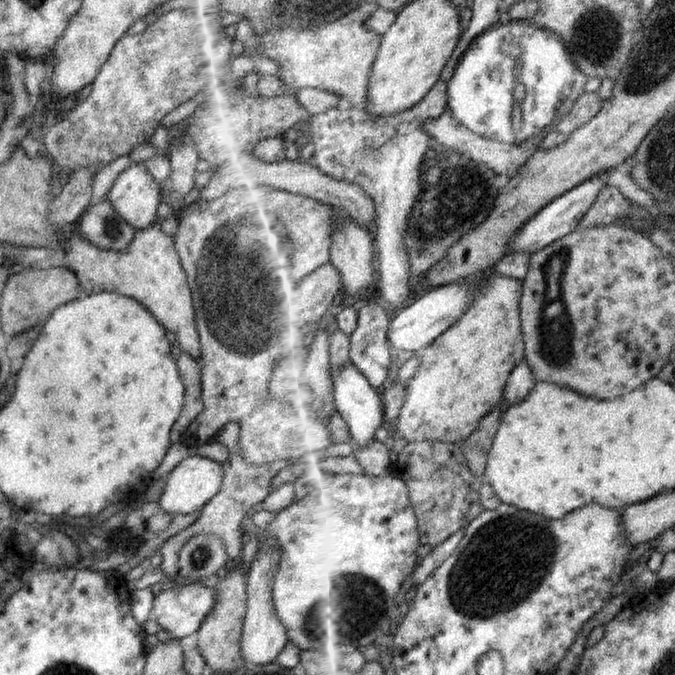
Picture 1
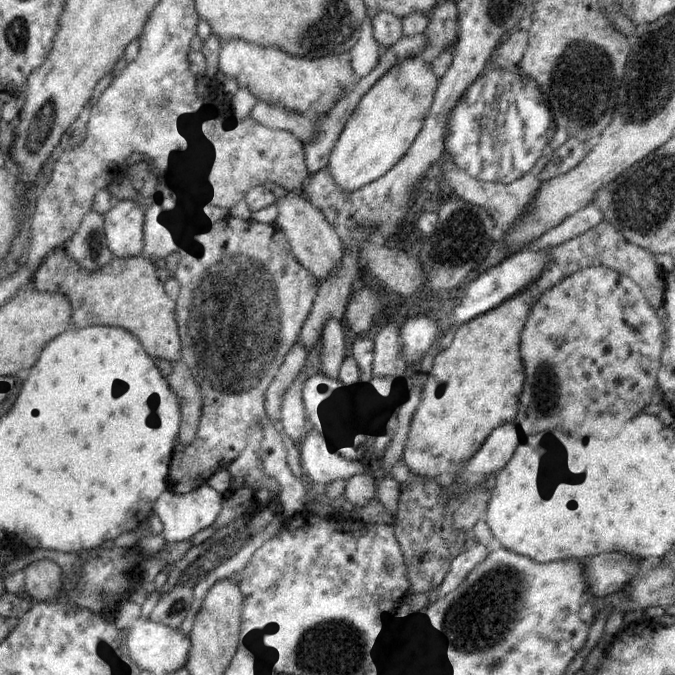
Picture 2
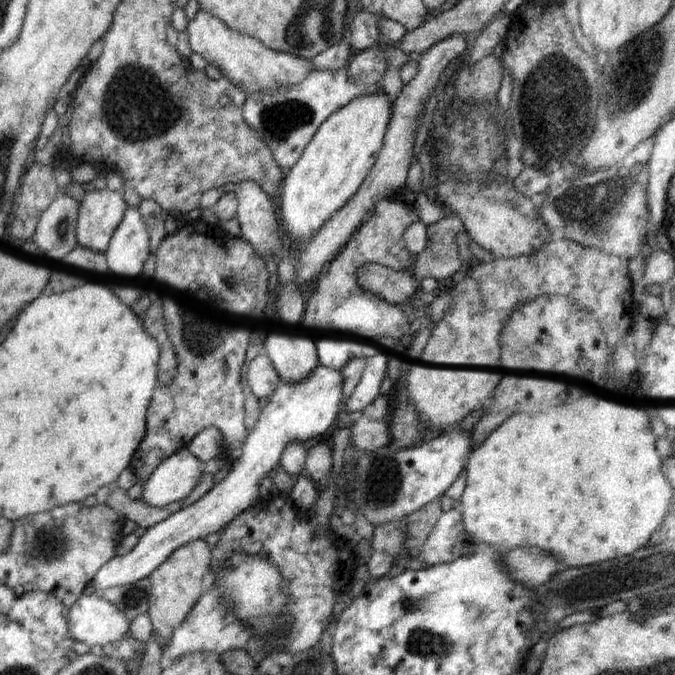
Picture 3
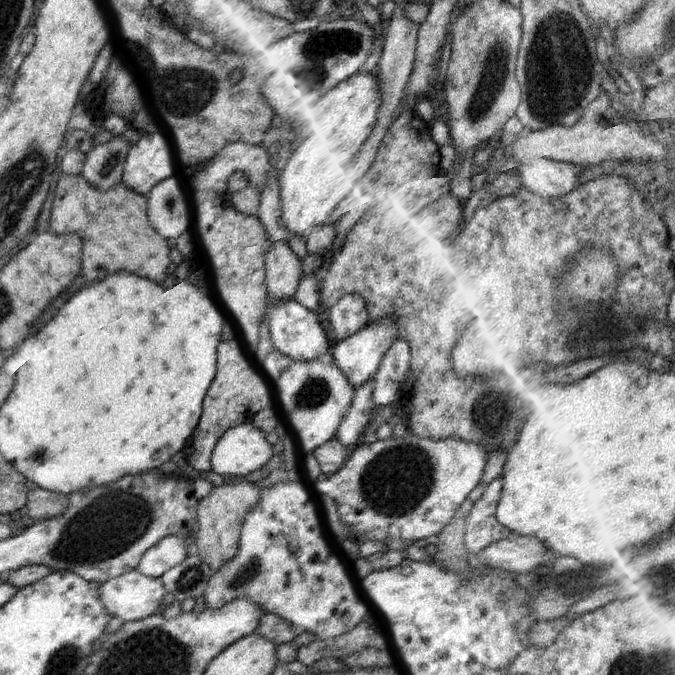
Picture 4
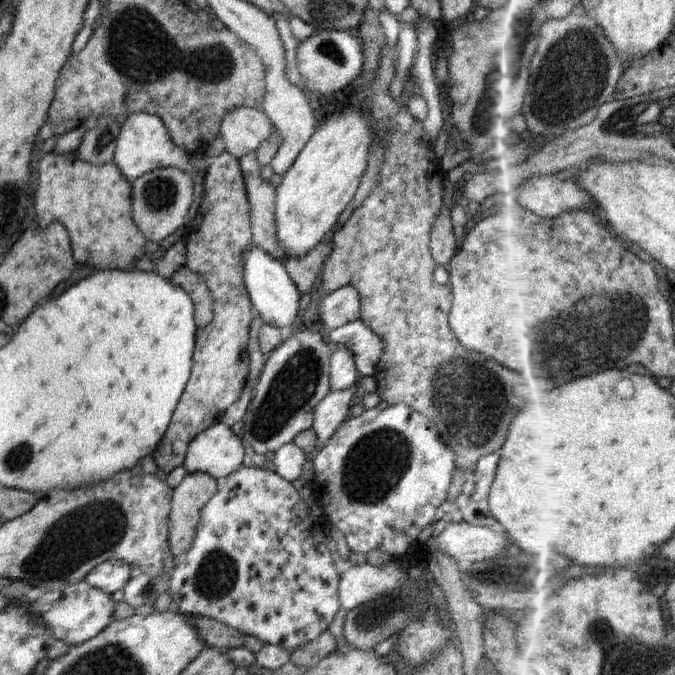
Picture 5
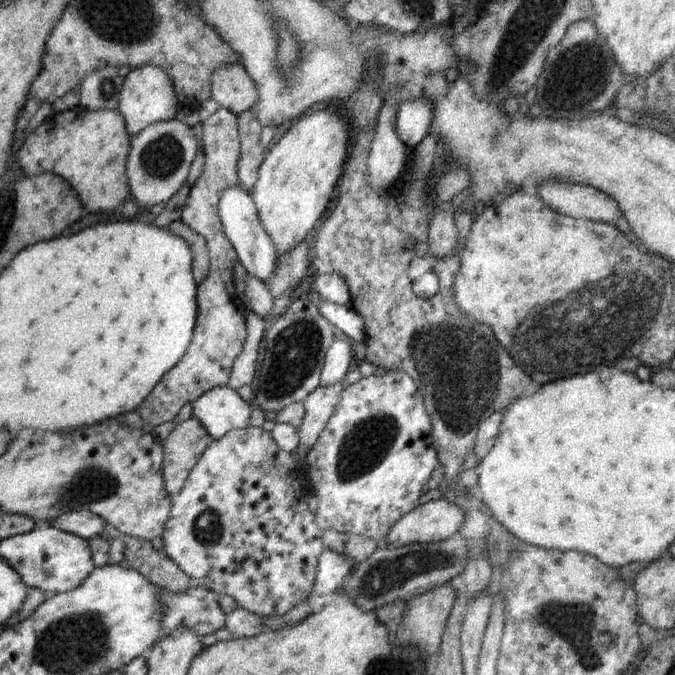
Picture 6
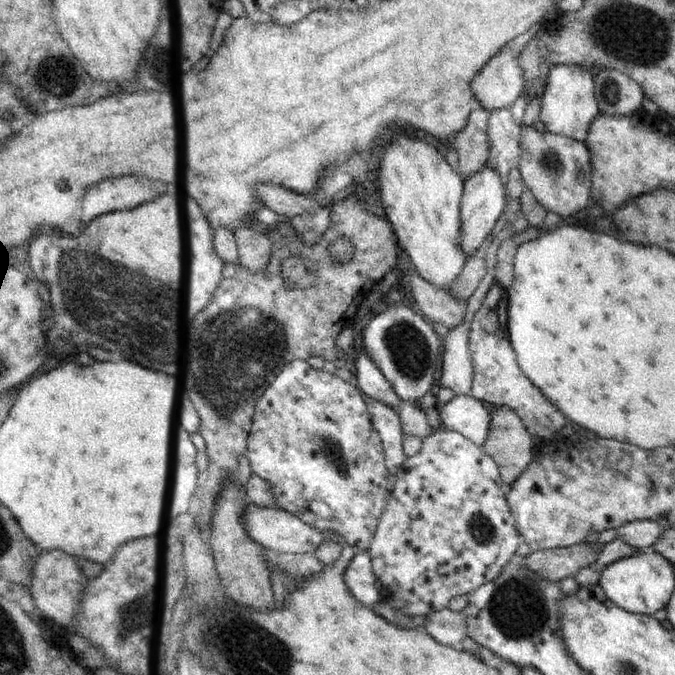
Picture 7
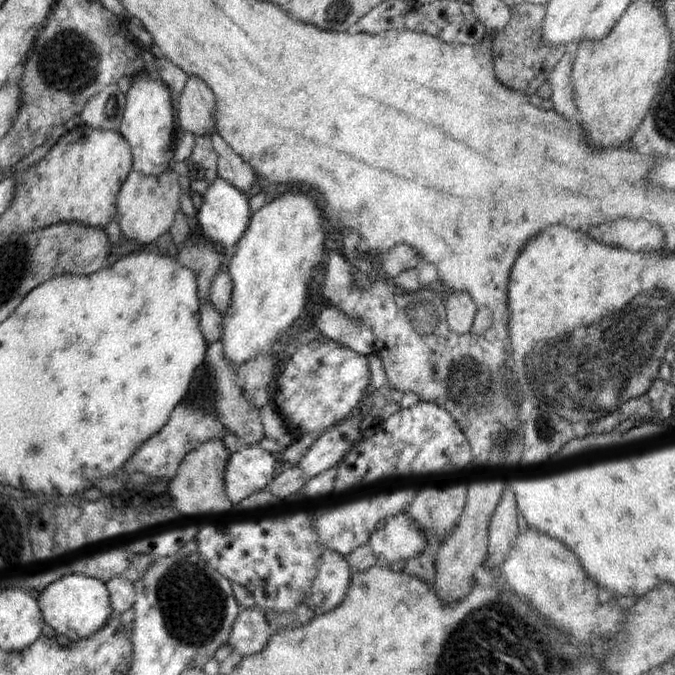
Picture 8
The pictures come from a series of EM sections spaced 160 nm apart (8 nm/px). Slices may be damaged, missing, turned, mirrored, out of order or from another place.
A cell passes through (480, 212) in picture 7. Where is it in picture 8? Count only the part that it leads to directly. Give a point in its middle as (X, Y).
(226, 213)

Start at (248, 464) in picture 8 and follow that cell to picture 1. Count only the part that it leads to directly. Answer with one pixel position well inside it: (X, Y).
(188, 488)

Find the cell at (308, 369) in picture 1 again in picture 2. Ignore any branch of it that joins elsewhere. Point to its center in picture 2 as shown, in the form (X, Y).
(322, 463)

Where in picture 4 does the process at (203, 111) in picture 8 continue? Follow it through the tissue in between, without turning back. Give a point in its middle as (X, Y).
(253, 159)

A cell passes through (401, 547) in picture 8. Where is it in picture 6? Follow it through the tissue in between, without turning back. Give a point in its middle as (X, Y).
(434, 522)

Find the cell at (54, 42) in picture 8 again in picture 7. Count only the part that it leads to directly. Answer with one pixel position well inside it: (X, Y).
(624, 27)

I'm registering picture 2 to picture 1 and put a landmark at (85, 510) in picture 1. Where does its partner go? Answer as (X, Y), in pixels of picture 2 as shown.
(82, 549)

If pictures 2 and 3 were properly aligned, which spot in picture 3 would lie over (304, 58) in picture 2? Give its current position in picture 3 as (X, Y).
(284, 61)

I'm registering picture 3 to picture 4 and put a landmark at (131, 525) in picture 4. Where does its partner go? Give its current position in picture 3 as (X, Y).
(69, 544)

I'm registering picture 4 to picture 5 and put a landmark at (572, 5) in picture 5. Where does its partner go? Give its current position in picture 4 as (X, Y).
(552, 5)

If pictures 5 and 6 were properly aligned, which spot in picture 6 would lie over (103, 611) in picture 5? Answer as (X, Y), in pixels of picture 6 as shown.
(101, 563)

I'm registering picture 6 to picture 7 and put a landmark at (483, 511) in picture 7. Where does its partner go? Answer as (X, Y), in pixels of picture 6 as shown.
(200, 501)

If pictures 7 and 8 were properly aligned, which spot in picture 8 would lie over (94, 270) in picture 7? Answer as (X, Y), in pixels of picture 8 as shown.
(635, 319)

